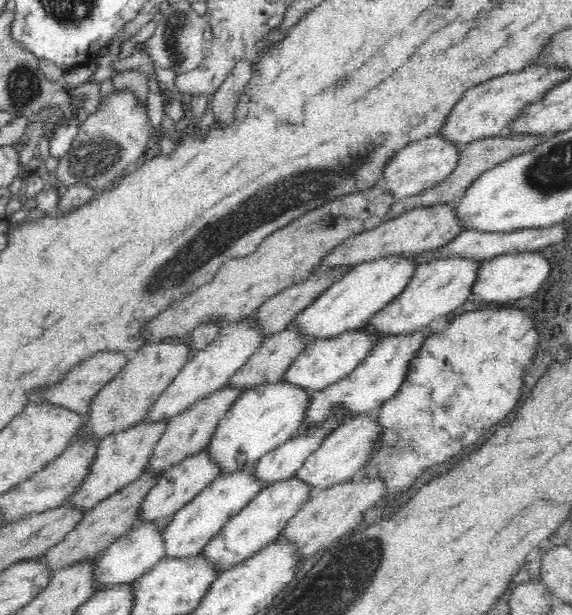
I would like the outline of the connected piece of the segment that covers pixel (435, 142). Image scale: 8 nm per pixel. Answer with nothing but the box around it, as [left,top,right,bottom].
[380,135,460,200]

